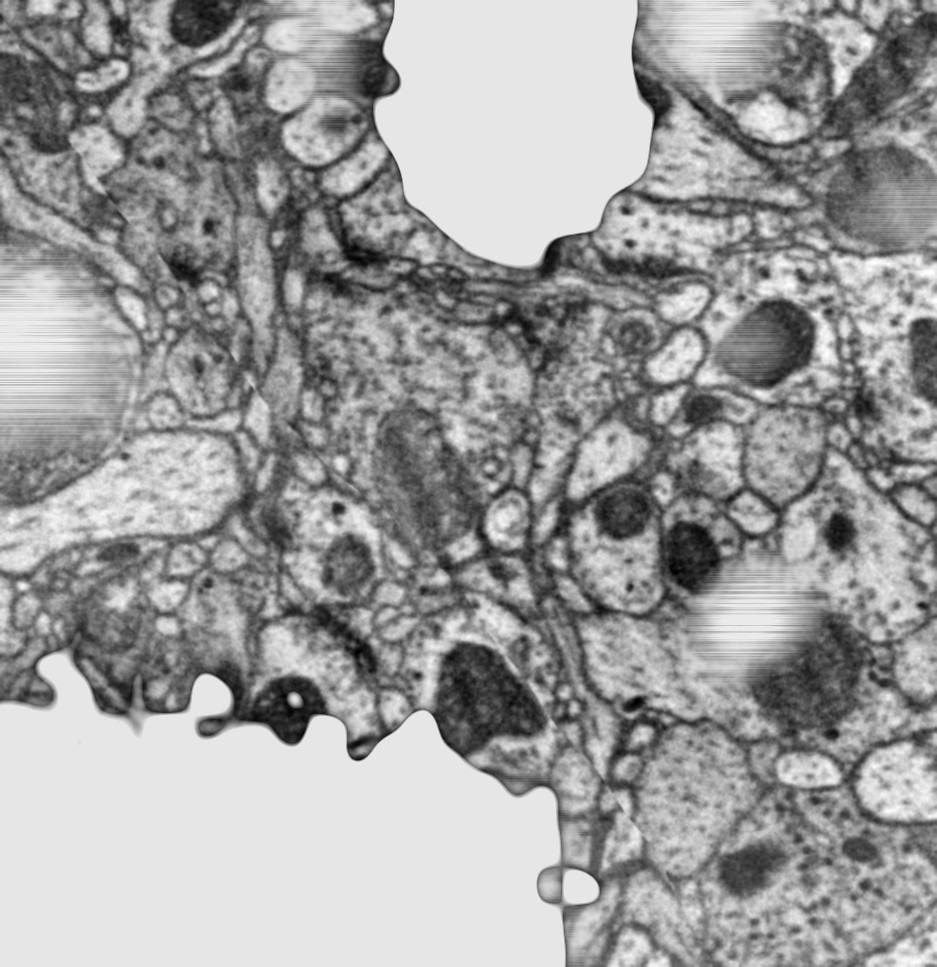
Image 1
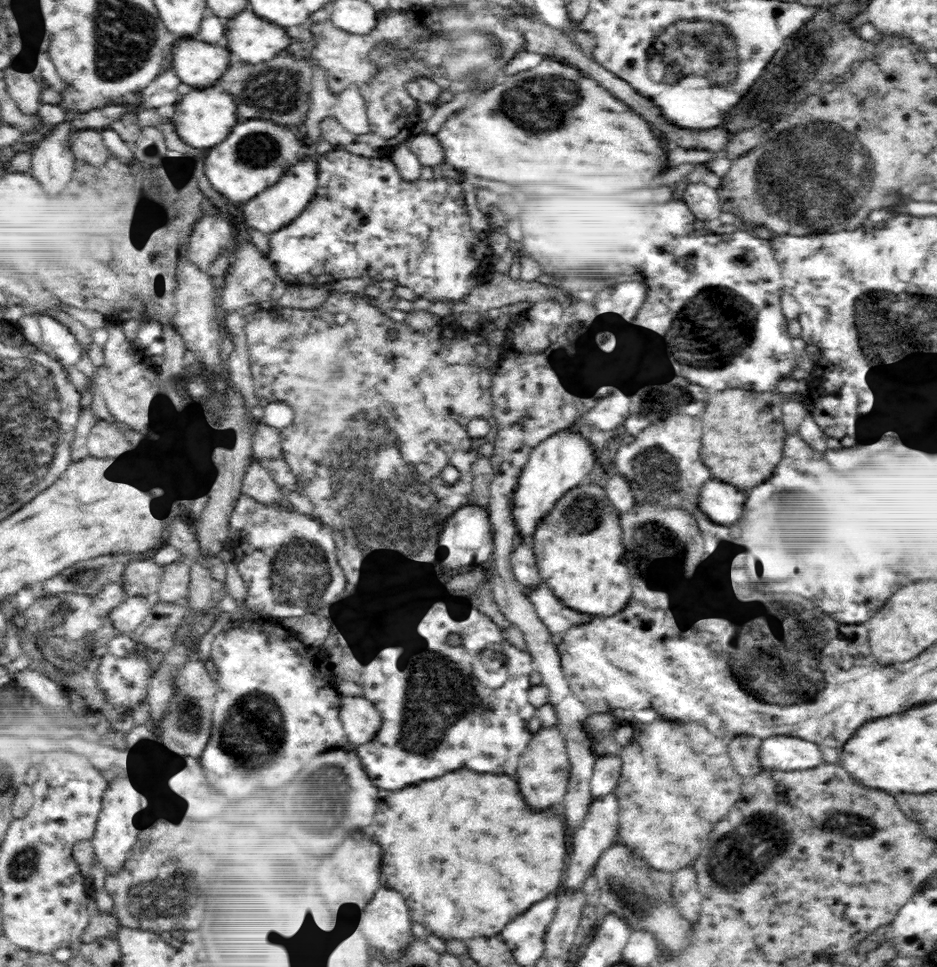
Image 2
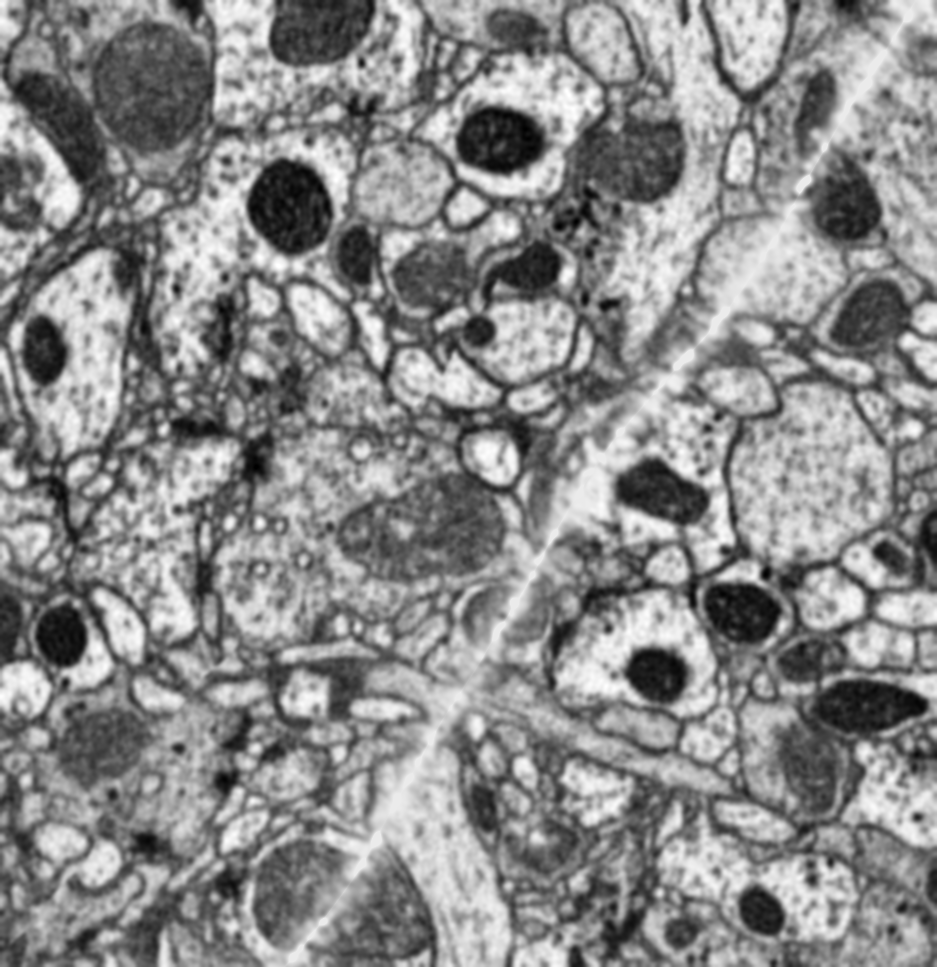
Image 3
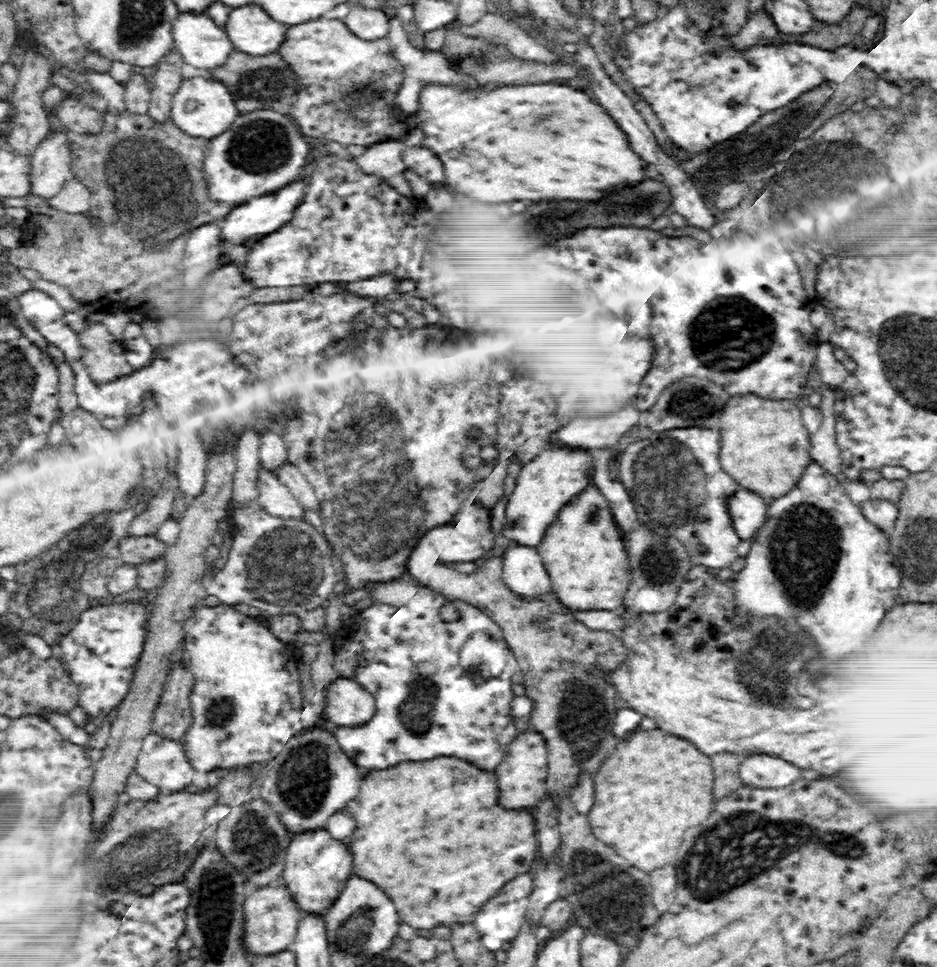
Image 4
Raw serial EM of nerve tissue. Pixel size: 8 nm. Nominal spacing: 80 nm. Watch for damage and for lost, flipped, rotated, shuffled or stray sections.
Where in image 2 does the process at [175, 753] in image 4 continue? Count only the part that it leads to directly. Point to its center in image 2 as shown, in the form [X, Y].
[185, 782]

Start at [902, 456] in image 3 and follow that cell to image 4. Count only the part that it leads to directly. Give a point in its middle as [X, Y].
[477, 961]

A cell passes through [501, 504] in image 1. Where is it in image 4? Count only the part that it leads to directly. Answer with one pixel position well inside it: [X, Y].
[462, 533]

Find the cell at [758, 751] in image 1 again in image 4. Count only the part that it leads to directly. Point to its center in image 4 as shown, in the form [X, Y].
[727, 781]

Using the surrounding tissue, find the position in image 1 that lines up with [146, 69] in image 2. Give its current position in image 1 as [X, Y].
[226, 31]

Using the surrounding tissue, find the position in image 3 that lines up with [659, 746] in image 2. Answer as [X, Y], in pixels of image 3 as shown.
[719, 286]

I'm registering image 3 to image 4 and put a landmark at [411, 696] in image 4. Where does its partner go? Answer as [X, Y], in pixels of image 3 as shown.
[666, 503]

